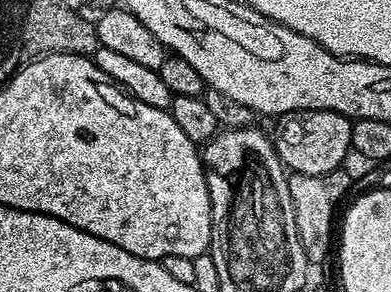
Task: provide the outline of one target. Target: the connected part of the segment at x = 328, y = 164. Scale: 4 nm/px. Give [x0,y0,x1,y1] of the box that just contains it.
[274,109,352,175]

